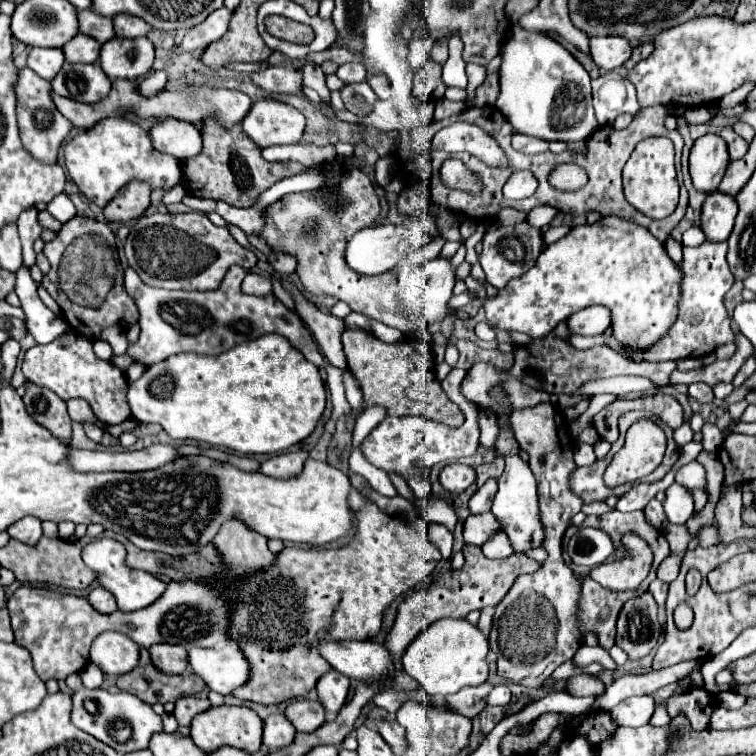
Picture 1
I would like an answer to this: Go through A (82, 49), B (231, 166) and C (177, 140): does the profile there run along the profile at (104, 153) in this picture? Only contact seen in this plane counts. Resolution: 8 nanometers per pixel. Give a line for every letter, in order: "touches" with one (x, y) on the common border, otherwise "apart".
A: apart
B: touches (180, 172)
C: touches (160, 151)

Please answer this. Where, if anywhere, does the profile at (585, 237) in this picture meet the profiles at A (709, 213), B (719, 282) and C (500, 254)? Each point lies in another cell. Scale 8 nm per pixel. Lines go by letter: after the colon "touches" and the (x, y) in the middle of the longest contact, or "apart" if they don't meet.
A: apart
B: touches (668, 329)
C: touches (526, 271)

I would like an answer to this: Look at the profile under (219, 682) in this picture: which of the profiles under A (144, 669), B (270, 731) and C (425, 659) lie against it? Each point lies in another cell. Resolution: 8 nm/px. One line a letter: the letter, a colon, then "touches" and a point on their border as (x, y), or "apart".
A: touches (198, 676)
B: apart
C: apart

